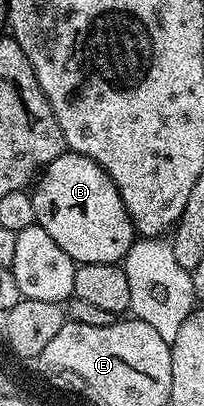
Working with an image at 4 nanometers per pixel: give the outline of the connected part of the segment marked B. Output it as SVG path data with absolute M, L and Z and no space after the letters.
M64 151L57 159L48 163L47 168L39 174L31 193L35 224L39 225L62 247L76 263L109 263L114 265L122 262L127 256L129 247L137 239L135 225L127 214L125 203L113 179L107 177L106 171L93 159L80 153Z

